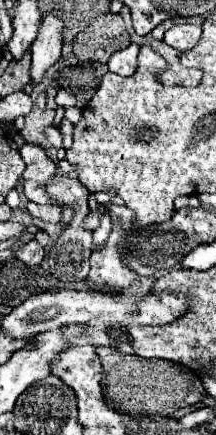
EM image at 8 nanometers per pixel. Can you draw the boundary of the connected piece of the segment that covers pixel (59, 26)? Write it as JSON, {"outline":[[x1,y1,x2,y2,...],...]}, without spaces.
{"outline":[[45,16,41,20,41,30,39,36,35,40,35,44,31,46,31,86,37,88,43,78,45,72,61,58,61,30,63,30,63,20,55,20,55,16]]}

